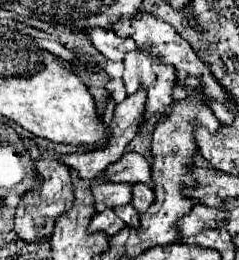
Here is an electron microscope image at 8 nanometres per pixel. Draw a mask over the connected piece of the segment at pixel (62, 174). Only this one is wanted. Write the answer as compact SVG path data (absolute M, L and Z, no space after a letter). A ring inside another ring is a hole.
M46 151L40 161L36 161L36 171L38 171L38 183L40 187L22 195L20 203L16 207L16 233L20 239L28 243L38 243L42 239L48 239L56 219L70 209L74 203L74 191L72 191L72 181L70 181L70 171L58 163L58 155L54 151Z

